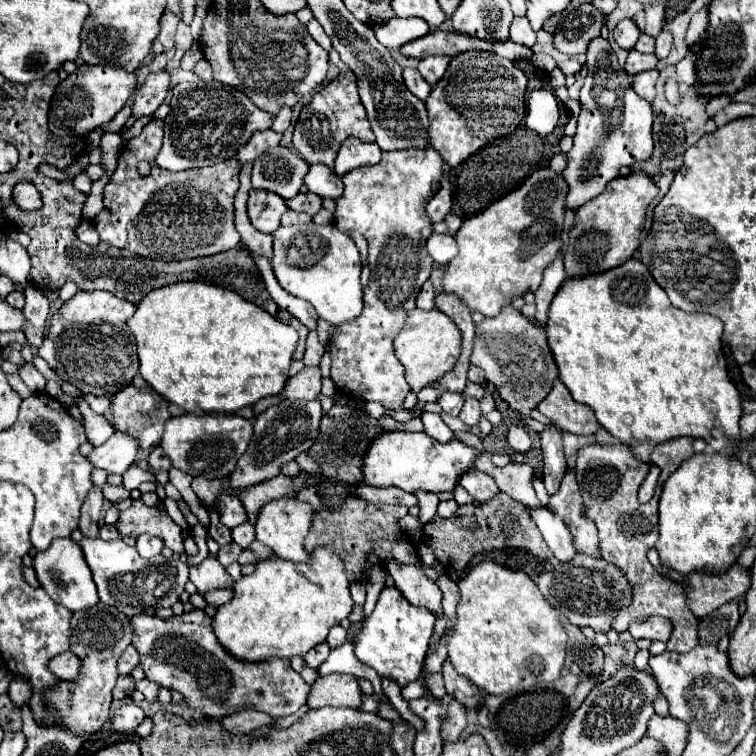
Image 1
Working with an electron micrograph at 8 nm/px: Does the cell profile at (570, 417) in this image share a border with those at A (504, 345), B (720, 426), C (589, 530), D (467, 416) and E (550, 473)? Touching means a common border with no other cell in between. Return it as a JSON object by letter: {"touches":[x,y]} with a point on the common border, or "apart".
{"A":{"touches":[547,393]},"B":{"touches":[578,402]},"C":"apart","D":"apart","E":{"touches":[557,427]}}

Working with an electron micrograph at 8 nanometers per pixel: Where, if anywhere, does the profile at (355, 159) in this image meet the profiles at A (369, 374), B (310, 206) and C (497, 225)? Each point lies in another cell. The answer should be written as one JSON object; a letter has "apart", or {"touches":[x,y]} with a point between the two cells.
{"A":{"touches":[364,166]},"B":"apart","C":"apart"}

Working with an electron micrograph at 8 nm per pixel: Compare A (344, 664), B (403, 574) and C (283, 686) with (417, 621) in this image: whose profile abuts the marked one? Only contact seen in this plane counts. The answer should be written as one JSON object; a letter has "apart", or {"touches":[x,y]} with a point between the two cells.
{"A":{"touches":[358,658]},"B":{"touches":[412,603]},"C":"apart"}

